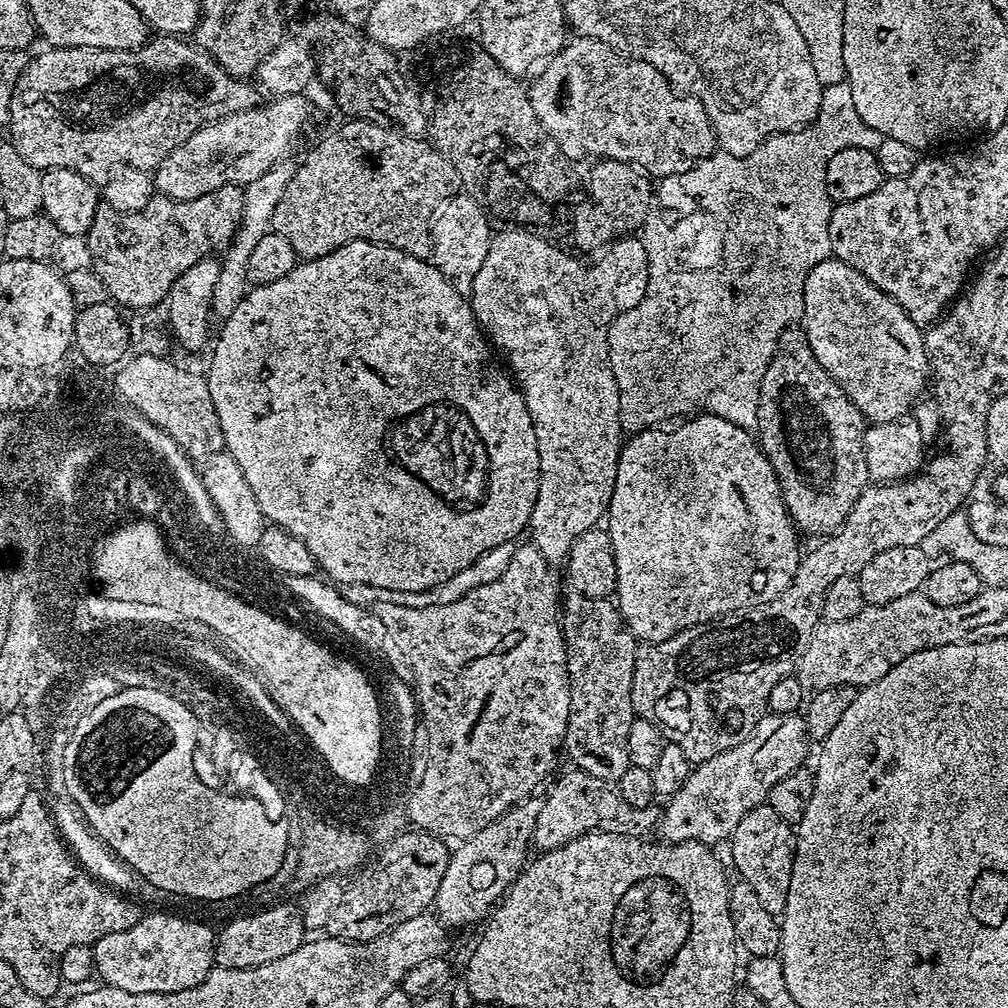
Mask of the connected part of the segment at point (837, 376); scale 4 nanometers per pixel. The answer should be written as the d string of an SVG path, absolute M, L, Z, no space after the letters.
M829 258L810 270L804 291L802 331L822 370L838 382L865 421L903 421L929 387L924 332L894 298L878 290L874 282L858 274L854 266L846 266L846 262Z

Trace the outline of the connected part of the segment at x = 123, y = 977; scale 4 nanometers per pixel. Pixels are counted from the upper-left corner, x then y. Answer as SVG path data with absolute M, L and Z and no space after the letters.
M156 912L153 916L141 915L140 921L130 930L118 934L106 934L91 945L96 963L95 975L101 976L103 983L110 988L126 990L130 994L174 994L198 986L211 974L216 964L216 937L204 924L196 920L183 920L168 912Z

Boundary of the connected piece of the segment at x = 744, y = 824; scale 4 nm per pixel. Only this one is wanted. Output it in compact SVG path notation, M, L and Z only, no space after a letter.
M765 802L738 822L730 837L731 844L732 864L740 871L739 879L745 880L750 890L754 890L754 895L771 916L779 917L786 906L786 894L790 894L790 874L794 870L796 834L793 825L782 822Z

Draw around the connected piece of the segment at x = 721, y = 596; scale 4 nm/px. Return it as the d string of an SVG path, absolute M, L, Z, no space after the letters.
M696 414L680 423L684 422L685 424L678 425L673 432L660 432L664 430L659 427L646 428L643 432L629 435L623 441L614 490L606 513L606 531L614 550L616 567L615 603L620 609L620 617L624 619L628 631L637 641L650 644L662 642L687 628L704 626L709 622L731 617L728 616L731 612L740 614L749 608L769 604L771 600L778 598L778 594L782 594L782 590L786 590L786 586L790 586L802 555L801 549L796 549L798 532L788 517L788 511L784 509L784 499L780 496L780 483L774 474L772 463L760 449L757 437L749 429L734 426L721 416Z

